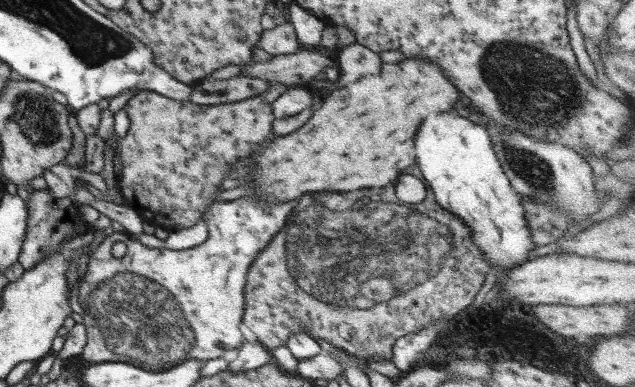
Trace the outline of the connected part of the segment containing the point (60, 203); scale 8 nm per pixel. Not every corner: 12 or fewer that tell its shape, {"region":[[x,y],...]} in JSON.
{"region":[[29,188],[18,261],[32,269],[93,229],[74,196]]}

